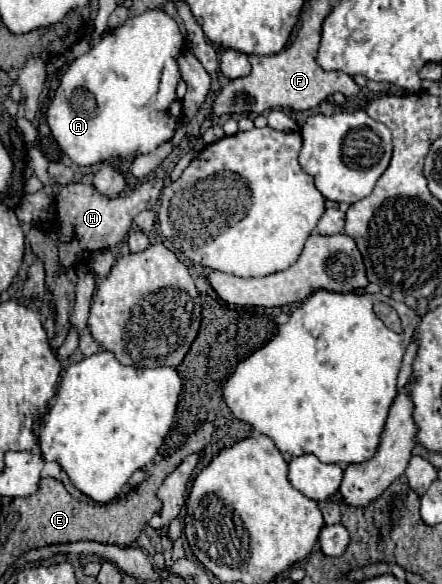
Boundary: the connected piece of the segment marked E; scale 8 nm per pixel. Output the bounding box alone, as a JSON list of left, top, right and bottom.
[22,425,212,549]

